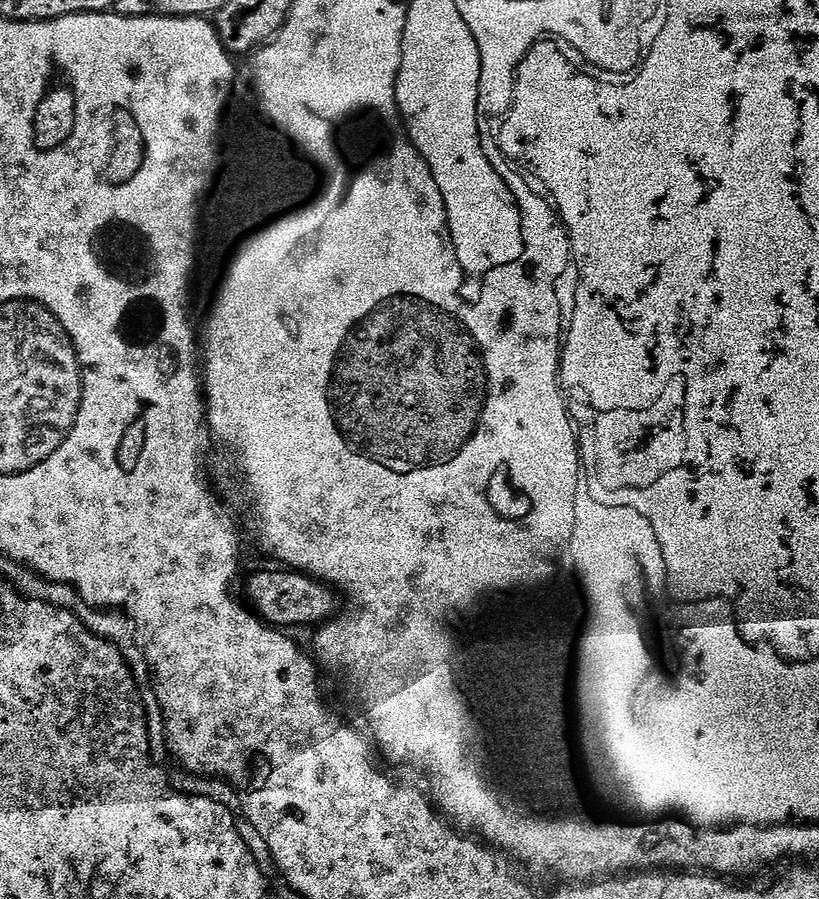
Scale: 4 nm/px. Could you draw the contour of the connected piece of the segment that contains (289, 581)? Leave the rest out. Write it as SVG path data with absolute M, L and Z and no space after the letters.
M295 570L280 571L284 572L256 572L244 584L243 599L265 624L281 630L292 630L288 628L295 624L320 626L337 611L337 593L325 581L313 580L311 576Z

